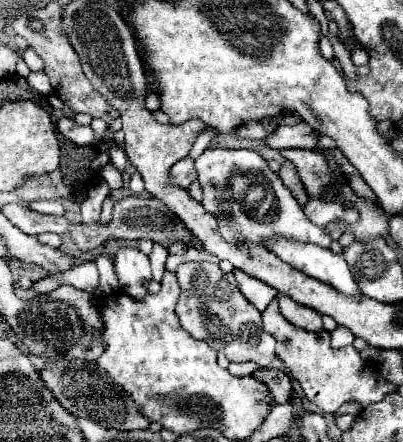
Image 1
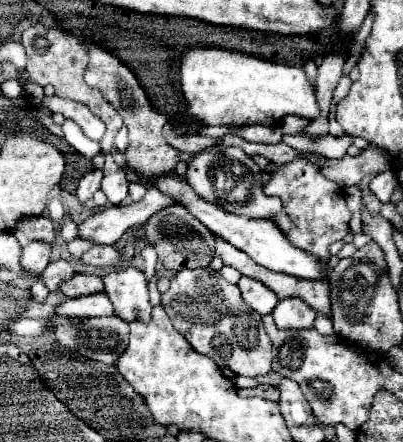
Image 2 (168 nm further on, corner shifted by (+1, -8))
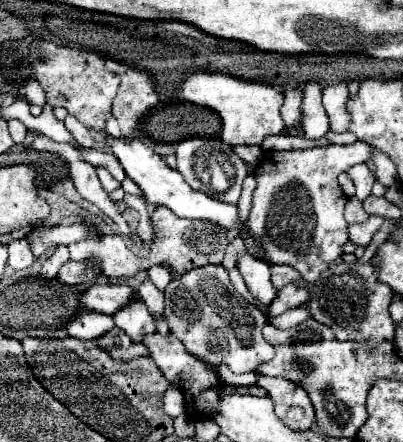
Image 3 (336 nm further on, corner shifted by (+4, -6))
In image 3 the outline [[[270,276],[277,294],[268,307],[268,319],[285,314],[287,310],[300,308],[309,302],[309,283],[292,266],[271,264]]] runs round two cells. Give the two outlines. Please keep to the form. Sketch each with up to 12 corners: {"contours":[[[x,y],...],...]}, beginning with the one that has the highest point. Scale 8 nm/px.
{"contours":[[[271,264],[272,285],[277,291],[290,283],[311,288],[292,266]],[[290,283],[277,291],[268,319],[309,302],[309,289]]]}

